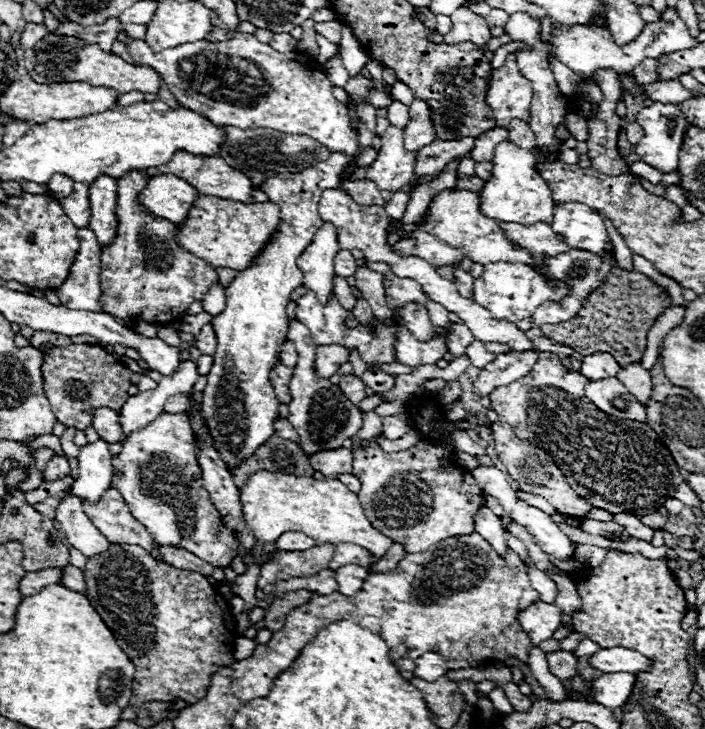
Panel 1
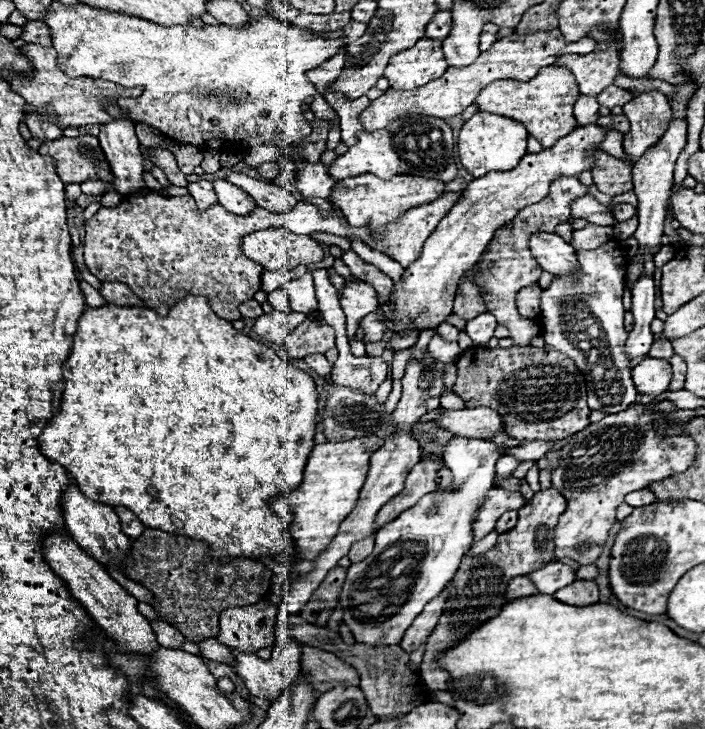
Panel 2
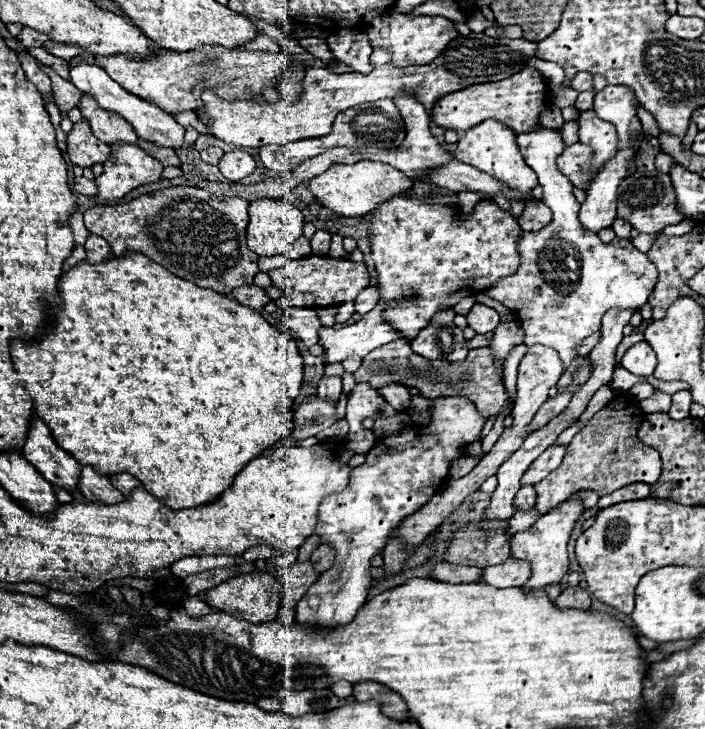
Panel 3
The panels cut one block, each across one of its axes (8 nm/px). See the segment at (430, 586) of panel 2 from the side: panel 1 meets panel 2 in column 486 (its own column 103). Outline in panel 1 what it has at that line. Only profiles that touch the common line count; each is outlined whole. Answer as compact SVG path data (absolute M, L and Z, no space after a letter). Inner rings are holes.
M98 440L92 444L80 446L78 454L78 480L72 488L72 494L80 500L98 502L100 496L110 488L112 480L112 454L108 452L108 442Z

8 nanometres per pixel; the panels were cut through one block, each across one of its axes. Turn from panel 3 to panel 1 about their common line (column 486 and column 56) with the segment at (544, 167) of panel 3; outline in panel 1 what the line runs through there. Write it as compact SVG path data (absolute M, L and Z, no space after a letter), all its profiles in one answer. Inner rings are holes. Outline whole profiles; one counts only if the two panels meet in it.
M88 228L78 230L80 250L70 268L70 276L64 280L62 288L54 294L60 298L62 306L72 310L102 312L100 306L100 244L94 232Z

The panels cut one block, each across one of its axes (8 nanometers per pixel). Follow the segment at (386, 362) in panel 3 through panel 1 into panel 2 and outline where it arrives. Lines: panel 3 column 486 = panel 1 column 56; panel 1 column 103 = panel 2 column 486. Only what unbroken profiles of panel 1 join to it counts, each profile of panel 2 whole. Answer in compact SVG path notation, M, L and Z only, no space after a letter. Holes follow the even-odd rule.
M470 348L456 360L456 386L454 392L466 400L468 408L486 406L500 414L504 430L510 438L524 440L562 440L588 426L590 408L586 404L586 382L574 362L564 354L544 348Z

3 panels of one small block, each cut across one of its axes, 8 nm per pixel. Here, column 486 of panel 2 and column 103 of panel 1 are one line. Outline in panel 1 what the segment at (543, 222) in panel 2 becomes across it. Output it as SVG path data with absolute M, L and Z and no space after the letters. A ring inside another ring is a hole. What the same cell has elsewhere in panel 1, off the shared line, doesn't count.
M130 170L116 180L118 232L112 244L102 248L100 254L102 308L114 318L130 318L134 322L156 322L158 314L180 316L192 302L204 300L210 286L218 284L218 272L210 264L180 248L180 244L176 242L176 224L172 224L170 220L162 220L160 216L150 216L146 208L142 208L138 196L148 182L150 176L146 176L146 170Z

